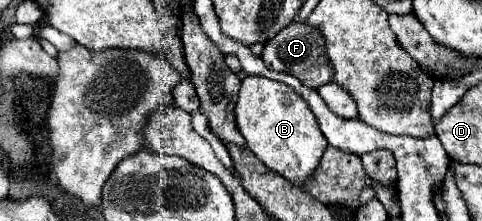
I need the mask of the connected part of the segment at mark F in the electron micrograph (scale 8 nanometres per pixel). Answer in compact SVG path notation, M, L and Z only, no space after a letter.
M289 24L287 28L283 28L283 32L279 32L275 38L271 38L265 44L261 58L269 70L295 74L295 78L299 78L305 86L319 88L333 78L333 68L331 68L331 64L327 60L327 52L323 48L325 48L323 38L315 30L311 30L305 24Z

